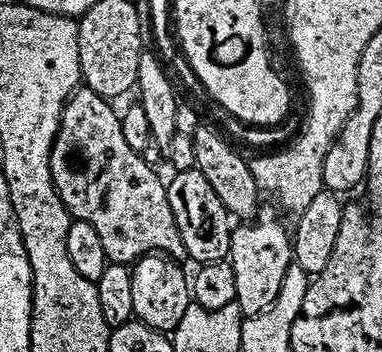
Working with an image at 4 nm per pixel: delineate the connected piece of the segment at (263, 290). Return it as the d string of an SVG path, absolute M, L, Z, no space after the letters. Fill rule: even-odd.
M262 206L253 220L238 224L232 233L229 260L235 269L236 302L247 317L265 311L273 303L286 269L292 264L292 242L277 215L275 207Z

